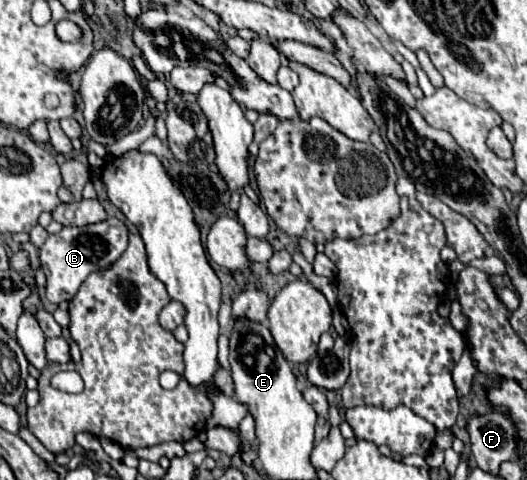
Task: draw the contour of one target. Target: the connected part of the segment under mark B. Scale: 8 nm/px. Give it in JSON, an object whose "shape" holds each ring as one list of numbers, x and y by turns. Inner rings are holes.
{"shape":[[115,217,85,227,63,227,59,233,49,235,39,249,41,267,47,277,47,299,55,305,59,305,61,301,69,301,93,271,107,269,121,257,121,253,127,249,127,235,129,231,125,223]]}

